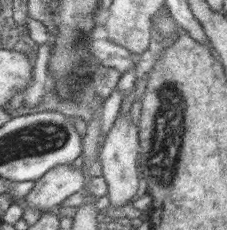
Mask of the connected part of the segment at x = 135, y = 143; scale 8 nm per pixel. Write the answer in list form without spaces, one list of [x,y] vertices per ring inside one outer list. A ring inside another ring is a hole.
[[[130,112],[120,114],[118,118],[112,124],[112,128],[104,136],[103,146],[101,147],[101,165],[103,170],[103,177],[108,184],[108,198],[110,198],[110,205],[112,208],[120,208],[122,206],[125,209],[131,207],[132,196],[136,195],[140,186],[140,176],[138,175],[138,162],[139,162],[139,150],[141,148],[140,141],[140,128],[138,124],[135,124],[129,116]]]

